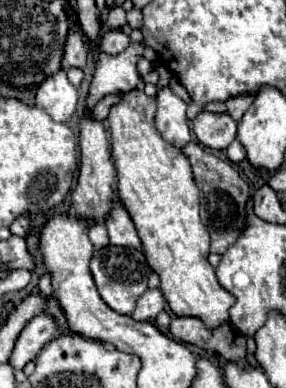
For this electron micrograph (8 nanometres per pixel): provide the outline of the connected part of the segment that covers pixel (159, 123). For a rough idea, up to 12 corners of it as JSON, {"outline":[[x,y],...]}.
{"outline":[[169,87],[155,95],[157,133],[177,149],[191,141],[183,103]]}

